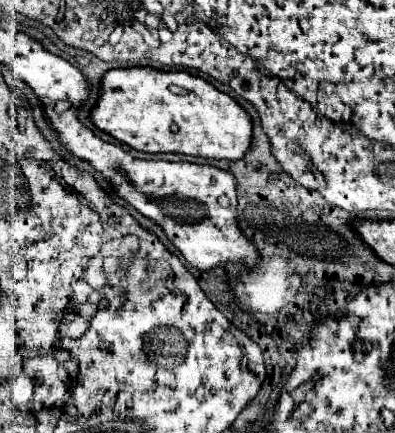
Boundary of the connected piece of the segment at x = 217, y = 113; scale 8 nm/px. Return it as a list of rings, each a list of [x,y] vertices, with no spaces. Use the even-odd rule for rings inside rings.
[[[143,67],[107,71],[101,81],[101,97],[91,113],[91,121],[101,131],[143,153],[181,153],[189,157],[237,161],[247,155],[253,141],[253,125],[247,111],[233,97],[187,71],[157,71]],[[171,125],[177,125],[179,131],[173,133]]]

